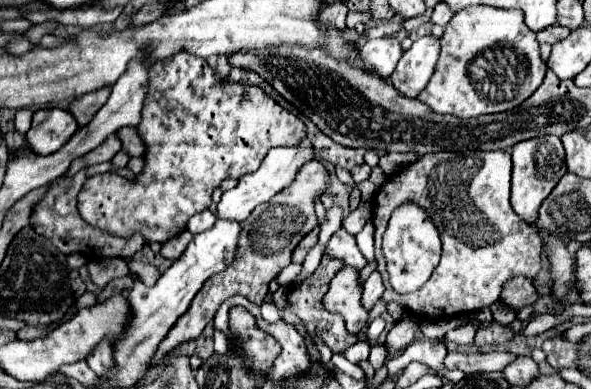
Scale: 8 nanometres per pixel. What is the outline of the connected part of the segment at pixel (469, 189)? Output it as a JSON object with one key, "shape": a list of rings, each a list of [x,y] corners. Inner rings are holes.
{"shape":[[[433,152],[421,156],[417,162],[407,164],[399,170],[395,170],[385,184],[379,188],[375,196],[375,208],[373,208],[373,226],[375,226],[375,256],[377,256],[377,270],[383,276],[385,284],[385,302],[399,302],[409,312],[413,312],[419,320],[453,320],[461,314],[475,312],[483,306],[489,306],[499,300],[503,286],[513,276],[527,276],[535,278],[541,270],[541,238],[539,234],[527,226],[521,216],[511,208],[509,202],[509,186],[511,186],[511,154],[501,152]],[[405,202],[415,202],[419,208],[427,212],[427,216],[435,222],[441,234],[443,252],[439,262],[439,272],[431,276],[417,292],[411,294],[399,294],[393,292],[387,276],[386,260],[382,251],[382,238],[387,228],[387,222],[395,208],[399,208]]]}

